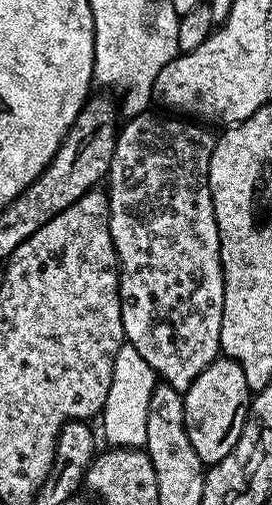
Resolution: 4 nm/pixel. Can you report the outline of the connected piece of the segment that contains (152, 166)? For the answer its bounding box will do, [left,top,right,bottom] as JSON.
[108,110,224,394]

